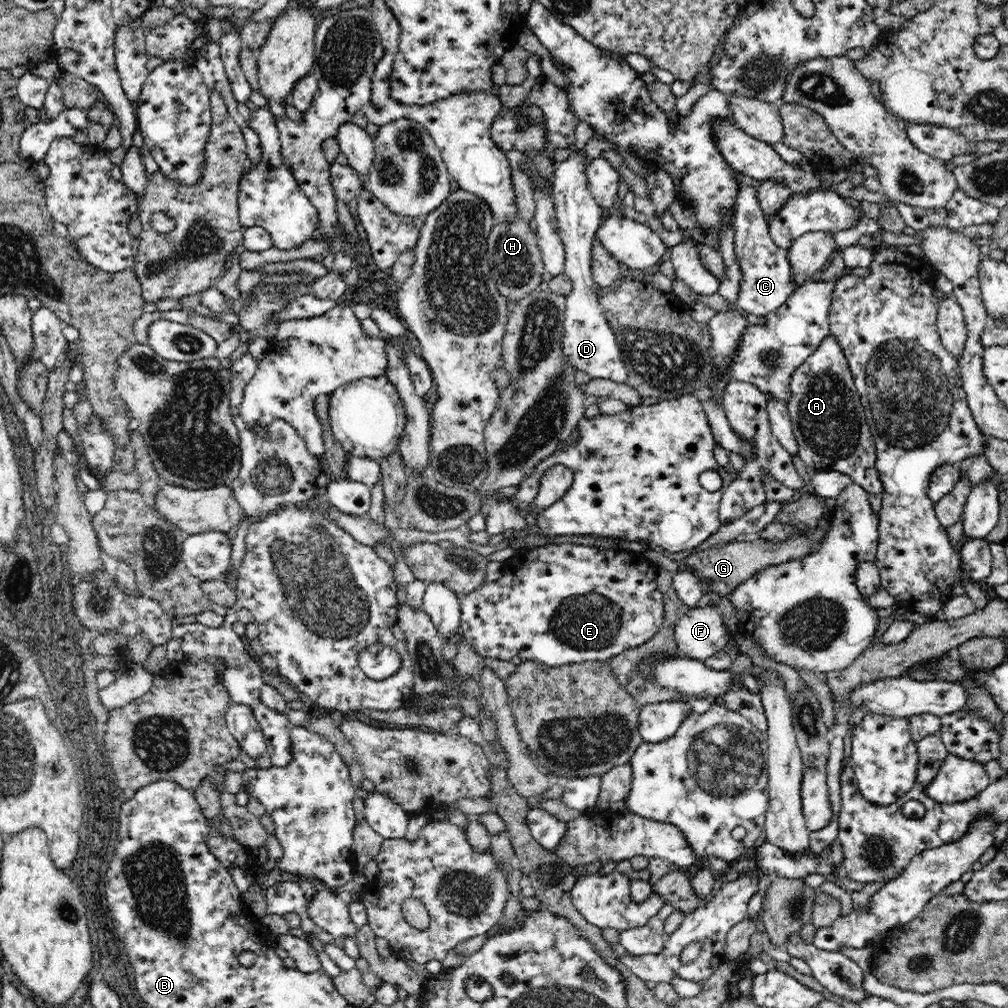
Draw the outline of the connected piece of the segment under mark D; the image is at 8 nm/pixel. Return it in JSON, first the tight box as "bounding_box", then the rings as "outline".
{"bounding_box":[551,150,629,385],"outline":[[[584,150],[572,152],[566,160],[556,162],[552,181],[551,190],[558,220],[558,233],[566,251],[565,273],[572,283],[572,290],[565,298],[563,358],[573,366],[574,372],[583,370],[592,379],[603,378],[626,385],[629,379],[627,370],[616,335],[598,303],[596,284],[592,278],[592,267],[590,267],[592,266],[592,240],[599,228],[604,208],[598,205],[590,190],[590,183],[586,176]]]}

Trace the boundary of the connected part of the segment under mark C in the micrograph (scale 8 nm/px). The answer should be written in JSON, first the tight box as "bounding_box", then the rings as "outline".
{"bounding_box":[733,185,797,317],"outline":[[[752,185],[742,186],[735,198],[734,253],[740,263],[742,278],[733,308],[765,317],[768,313],[780,308],[797,288],[796,281],[792,277],[792,267],[788,261],[788,249],[776,246],[771,239],[767,218],[760,208],[756,192],[757,188]]]}

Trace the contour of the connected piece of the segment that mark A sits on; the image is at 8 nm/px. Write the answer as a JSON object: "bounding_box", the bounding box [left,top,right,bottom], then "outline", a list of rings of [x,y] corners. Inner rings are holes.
{"bounding_box":[786,334,885,496],"outline":[[[830,334],[818,344],[818,348],[806,358],[790,378],[790,400],[786,403],[798,442],[798,457],[811,472],[838,471],[852,478],[853,483],[874,496],[885,492],[876,467],[877,457],[873,435],[865,421],[865,410],[861,403],[853,376],[838,341]]]}

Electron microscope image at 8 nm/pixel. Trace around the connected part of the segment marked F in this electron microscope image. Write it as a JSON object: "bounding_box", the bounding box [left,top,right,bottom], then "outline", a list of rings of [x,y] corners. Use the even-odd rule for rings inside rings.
{"bounding_box":[674,605,735,661],"outline":[[[712,605],[691,607],[674,630],[677,648],[688,658],[704,661],[728,646],[735,632],[726,629],[722,614]]]}

